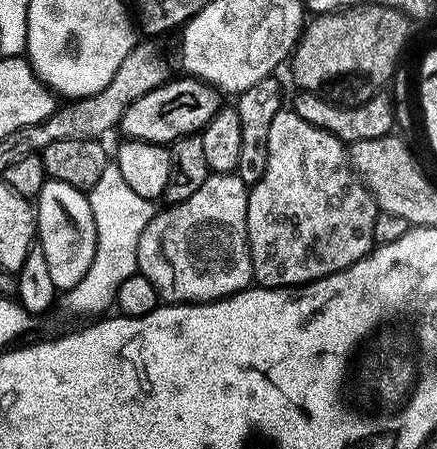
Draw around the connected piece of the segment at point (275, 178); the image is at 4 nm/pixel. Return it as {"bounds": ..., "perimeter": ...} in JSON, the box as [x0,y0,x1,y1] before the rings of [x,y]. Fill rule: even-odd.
{"bounds":[246,108,379,290],"perimeter":[[[284,108],[280,112],[280,116],[276,116],[276,120],[272,124],[272,132],[268,136],[268,172],[264,172],[264,180],[260,180],[260,184],[252,187],[250,199],[248,200],[246,227],[248,228],[248,240],[253,246],[250,255],[252,256],[255,283],[263,290],[289,290],[291,287],[309,286],[311,282],[324,280],[327,271],[325,269],[321,270],[322,262],[334,262],[332,270],[335,274],[352,268],[357,262],[367,258],[371,250],[375,249],[376,243],[373,238],[373,230],[376,228],[379,213],[378,203],[374,201],[374,197],[370,195],[369,190],[367,190],[361,178],[358,177],[351,163],[347,143],[341,142],[339,138],[324,132],[320,128],[312,128],[312,124],[300,120],[300,116],[296,116],[293,109]],[[302,269],[311,269],[310,276],[298,274],[298,270]]]}

